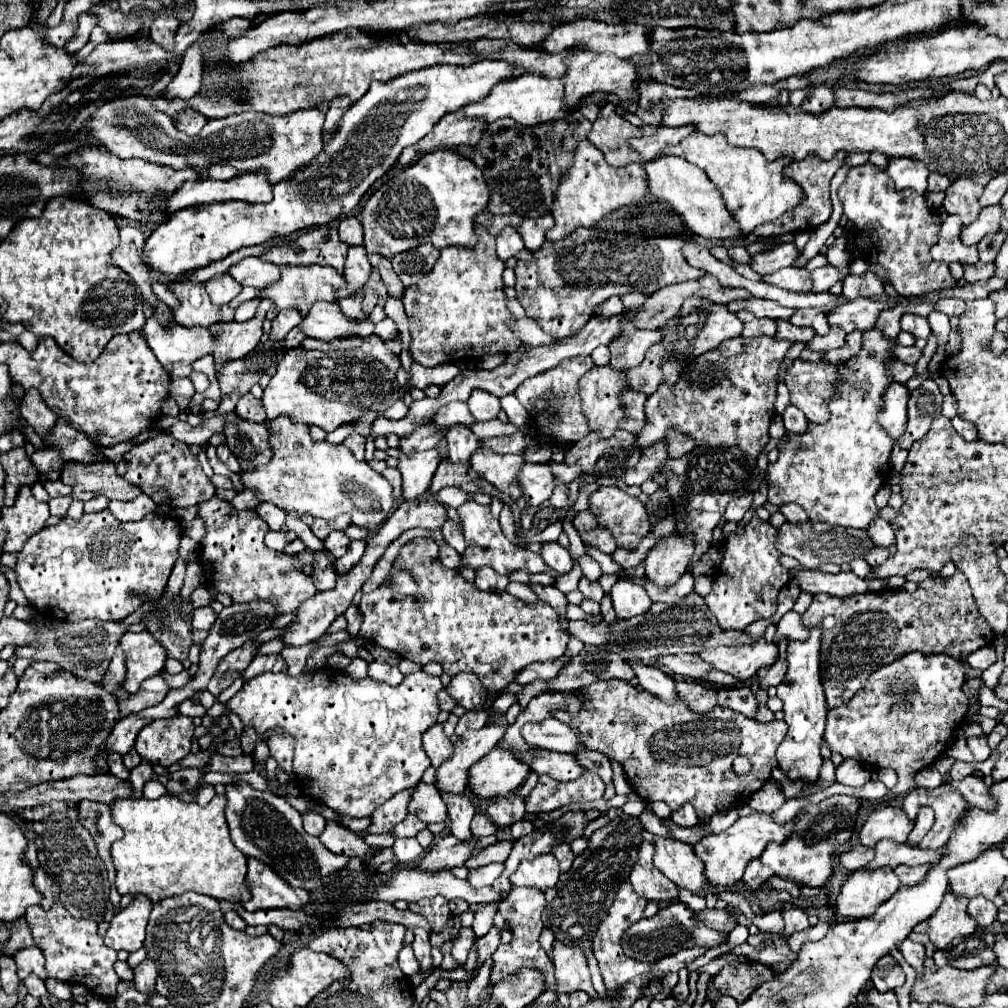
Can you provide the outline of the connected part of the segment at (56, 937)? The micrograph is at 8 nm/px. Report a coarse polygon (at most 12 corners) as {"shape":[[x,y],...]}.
{"shape":[[59,903],[25,919],[47,977],[113,997],[117,951]]}

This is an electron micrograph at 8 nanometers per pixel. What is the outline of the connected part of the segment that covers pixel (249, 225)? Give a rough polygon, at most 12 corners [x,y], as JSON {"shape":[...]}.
{"shape":[[433,65],[371,89],[271,203],[203,203],[145,243],[179,279],[327,225],[443,115],[519,65]]}

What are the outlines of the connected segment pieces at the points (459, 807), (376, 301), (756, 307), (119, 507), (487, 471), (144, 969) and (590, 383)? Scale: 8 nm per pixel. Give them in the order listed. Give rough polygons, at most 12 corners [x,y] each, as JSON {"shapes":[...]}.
{"shapes":[[[443,795],[449,809],[449,833],[459,841],[473,839],[475,815],[465,795]],[[377,269],[361,287],[361,305],[371,313],[375,305],[385,305],[385,291]],[[733,299],[727,307],[755,317],[787,321],[795,309],[769,299]],[[147,495],[111,501],[109,511],[119,521],[137,521],[155,511]],[[489,449],[471,455],[471,467],[511,499],[523,455]],[[153,961],[135,967],[135,987],[149,995],[155,987]],[[593,367],[579,379],[591,431],[609,439],[621,421],[625,373]]]}

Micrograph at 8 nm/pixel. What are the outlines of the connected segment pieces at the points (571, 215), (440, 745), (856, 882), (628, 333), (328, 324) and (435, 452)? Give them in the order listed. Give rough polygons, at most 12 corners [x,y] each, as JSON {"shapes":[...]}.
{"shapes":[[[585,139],[555,187],[549,241],[647,193],[641,163],[611,167]],[[435,723],[423,733],[423,747],[437,769],[453,757],[453,743]],[[889,867],[849,875],[837,913],[869,919],[901,887]],[[623,323],[613,339],[611,365],[641,365],[647,349],[661,341],[659,331]],[[313,303],[299,329],[311,339],[369,337],[373,323],[353,321],[339,305]],[[439,449],[401,453],[403,499],[429,489],[441,461]]]}

